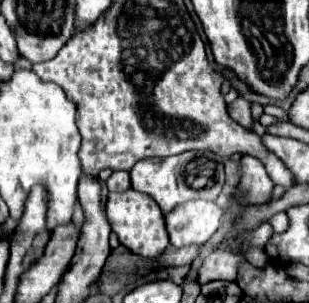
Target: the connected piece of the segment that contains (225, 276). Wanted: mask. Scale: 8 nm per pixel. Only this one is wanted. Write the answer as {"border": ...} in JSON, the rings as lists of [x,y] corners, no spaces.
{"border":[[[214,251],[210,257],[204,259],[202,267],[198,269],[198,283],[202,285],[214,279],[234,281],[242,263],[246,263],[244,251]]]}

